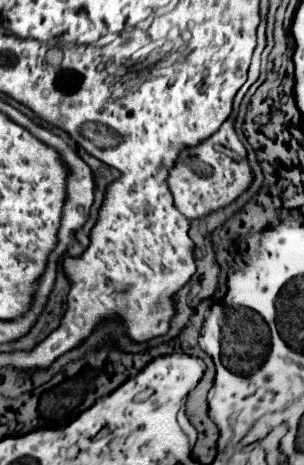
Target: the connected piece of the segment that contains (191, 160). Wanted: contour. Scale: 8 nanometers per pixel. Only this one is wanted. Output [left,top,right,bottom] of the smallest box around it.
[168,112,252,218]

